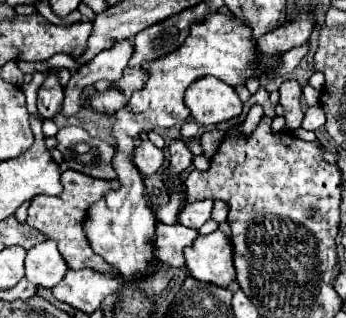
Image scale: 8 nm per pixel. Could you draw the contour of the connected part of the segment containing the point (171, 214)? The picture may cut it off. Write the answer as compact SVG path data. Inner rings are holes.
M170 199L168 205L164 205L164 207L152 207L152 209L154 209L154 213L156 213L156 217L158 217L160 223L166 223L166 225L176 225L178 223L180 201Z

